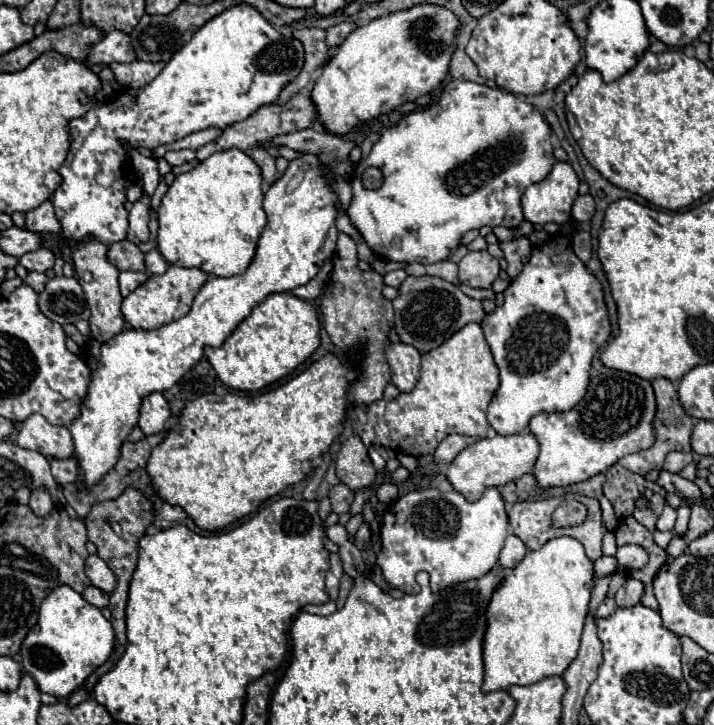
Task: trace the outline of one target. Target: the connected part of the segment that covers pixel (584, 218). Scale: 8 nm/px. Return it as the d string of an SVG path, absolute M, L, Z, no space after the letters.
M590 194L578 196L572 206L572 220L576 222L590 222L594 216L594 198Z

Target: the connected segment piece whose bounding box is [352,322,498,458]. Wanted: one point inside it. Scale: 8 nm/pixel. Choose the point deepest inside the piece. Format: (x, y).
(458, 379)

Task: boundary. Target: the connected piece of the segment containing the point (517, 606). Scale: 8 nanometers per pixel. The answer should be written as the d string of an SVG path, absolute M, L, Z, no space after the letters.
M570 536L548 540L540 550L528 552L524 560L504 576L486 606L484 648L484 692L506 690L514 684L530 686L548 676L562 676L576 658L582 638L582 626L588 612L588 600L594 586L592 562L584 554L584 546Z

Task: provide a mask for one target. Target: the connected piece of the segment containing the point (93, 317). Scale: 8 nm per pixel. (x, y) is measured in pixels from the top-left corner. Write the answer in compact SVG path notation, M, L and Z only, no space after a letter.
M88 240L88 242L80 244L72 254L78 282L84 288L84 296L90 306L90 320L88 320L90 338L98 340L98 342L108 342L110 338L114 338L116 334L120 334L124 330L124 316L120 312L122 294L118 290L118 274L120 272L116 270L116 266L112 266L106 260L106 250L108 250L108 246L100 244L98 240Z

